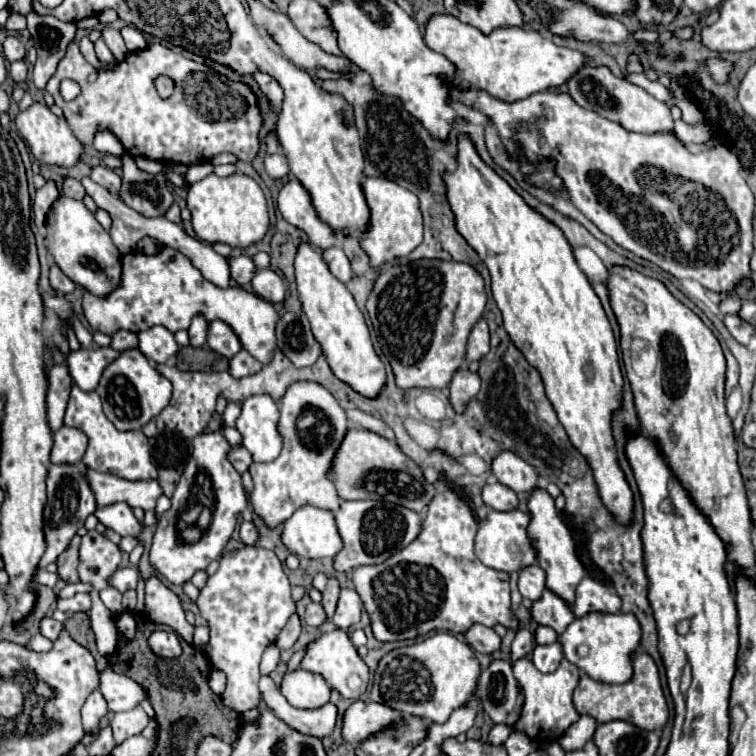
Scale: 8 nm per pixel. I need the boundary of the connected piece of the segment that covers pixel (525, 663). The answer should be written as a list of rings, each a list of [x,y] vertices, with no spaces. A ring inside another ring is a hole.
[[[520,658],[518,662],[514,662],[514,676],[516,676],[516,680],[522,688],[522,696],[524,696],[522,714],[520,714],[518,722],[514,724],[514,730],[524,732],[528,738],[532,738],[538,744],[544,744],[544,742],[558,740],[566,732],[566,728],[580,718],[580,714],[576,712],[574,704],[572,704],[572,692],[580,680],[580,670],[574,664],[570,664],[568,660],[562,660],[556,672],[542,674],[532,664],[532,660]]]

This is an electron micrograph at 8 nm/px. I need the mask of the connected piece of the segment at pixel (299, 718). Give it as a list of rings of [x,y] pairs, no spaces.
[[[270,676],[260,678],[260,696],[280,720],[284,720],[290,728],[294,728],[302,734],[324,738],[328,734],[332,734],[332,730],[334,730],[336,706],[330,702],[320,708],[314,708],[314,710],[294,708],[292,704],[288,704],[288,700],[282,696],[280,688],[274,684],[274,680]]]

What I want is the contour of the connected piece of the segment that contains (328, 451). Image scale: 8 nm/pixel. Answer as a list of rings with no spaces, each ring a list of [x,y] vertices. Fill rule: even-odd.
[[[296,382],[288,388],[284,398],[278,402],[280,406],[280,432],[284,438],[282,452],[272,462],[252,464],[250,474],[254,478],[254,490],[250,494],[250,504],[254,514],[258,514],[264,524],[272,530],[278,524],[284,524],[292,512],[300,506],[310,504],[316,508],[338,512],[342,500],[336,492],[336,486],[328,478],[328,470],[332,468],[332,460],[336,456],[336,448],[340,448],[340,440],[344,440],[346,412],[340,408],[336,398],[314,382]]]

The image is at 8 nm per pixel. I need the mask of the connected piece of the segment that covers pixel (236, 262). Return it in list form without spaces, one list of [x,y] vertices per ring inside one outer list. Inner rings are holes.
[[[238,256],[238,258],[230,258],[228,262],[230,262],[230,276],[238,286],[246,286],[252,282],[252,276],[256,274],[256,266],[252,258]]]

